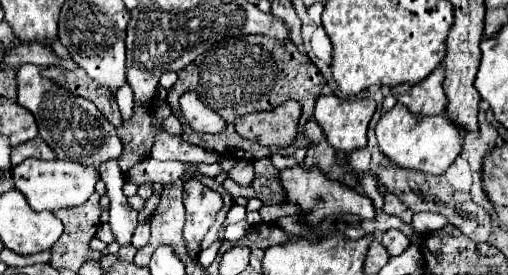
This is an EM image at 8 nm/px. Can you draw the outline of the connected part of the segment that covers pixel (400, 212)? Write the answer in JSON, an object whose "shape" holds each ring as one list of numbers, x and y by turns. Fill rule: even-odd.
{"shape":[[385,194,385,212,387,214,393,214,397,218,401,218,405,224,411,224,411,216,413,212,395,196,395,194]]}

